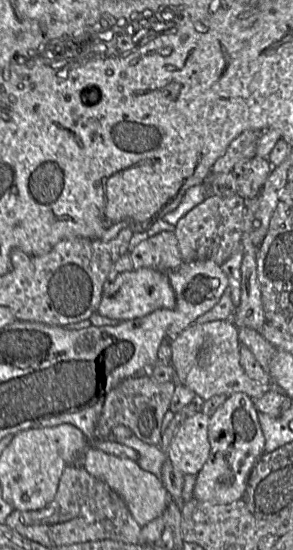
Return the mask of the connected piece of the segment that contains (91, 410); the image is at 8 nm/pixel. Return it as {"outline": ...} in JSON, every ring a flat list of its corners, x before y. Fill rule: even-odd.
{"outline":[[99,400,96,404,90,407,43,420,37,423,33,428,45,428,54,427,61,424,71,424,80,429,91,442,95,440,94,430,102,408,103,400]]}

